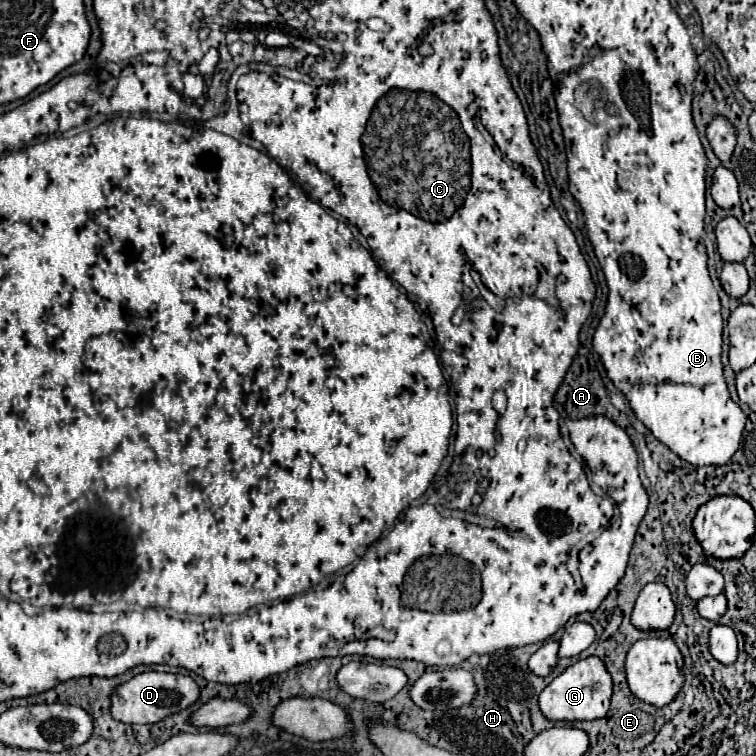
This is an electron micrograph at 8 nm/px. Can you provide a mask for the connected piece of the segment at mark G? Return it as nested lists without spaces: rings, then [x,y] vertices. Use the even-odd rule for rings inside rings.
[[[586,657],[570,665],[540,693],[540,709],[550,721],[600,719],[608,713],[610,697],[612,697],[612,677],[608,675],[604,661],[600,657]]]

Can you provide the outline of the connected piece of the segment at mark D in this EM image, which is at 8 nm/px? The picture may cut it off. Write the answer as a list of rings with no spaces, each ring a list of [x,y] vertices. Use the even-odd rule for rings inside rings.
[[[146,671],[130,679],[128,683],[116,687],[112,693],[112,717],[122,723],[158,723],[174,713],[180,713],[196,703],[200,697],[200,687],[190,675],[182,673],[158,673],[158,671]]]

